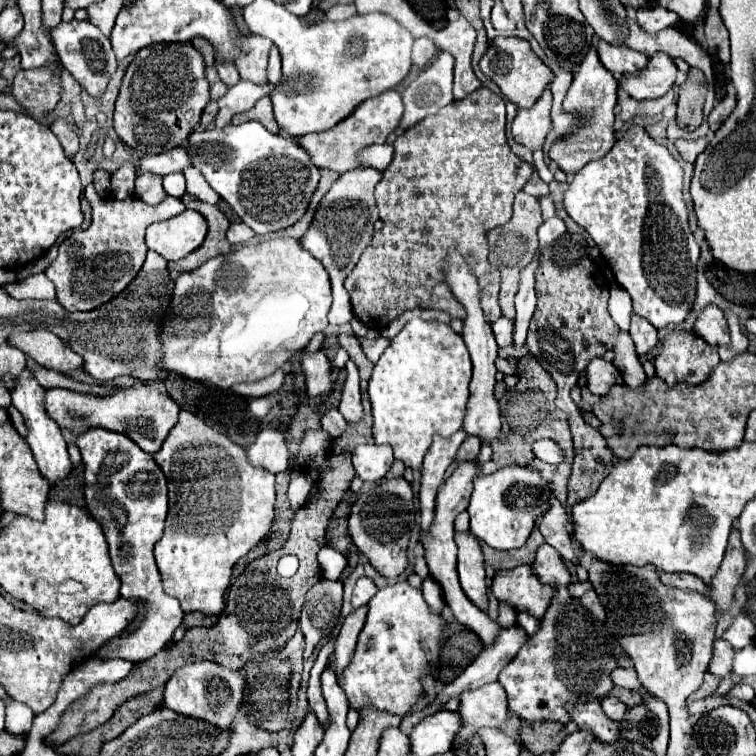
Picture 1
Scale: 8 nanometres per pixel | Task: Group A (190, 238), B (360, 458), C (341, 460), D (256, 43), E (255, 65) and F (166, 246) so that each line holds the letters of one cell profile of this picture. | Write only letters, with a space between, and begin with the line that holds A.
A F
B
C
D E

